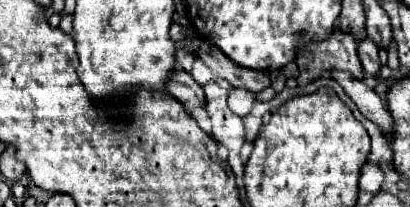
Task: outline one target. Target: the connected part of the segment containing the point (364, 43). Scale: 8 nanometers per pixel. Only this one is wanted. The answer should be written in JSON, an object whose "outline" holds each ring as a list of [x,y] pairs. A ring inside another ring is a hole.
{"outline":[[[370,38],[358,40],[358,58],[364,66],[366,76],[376,76],[378,74],[380,60],[378,60],[378,46],[376,46],[374,40],[370,40]]]}

